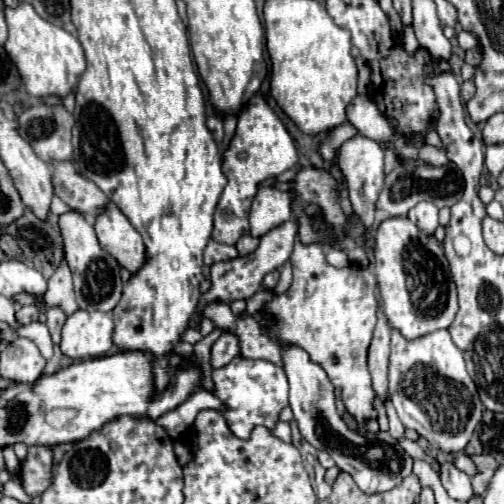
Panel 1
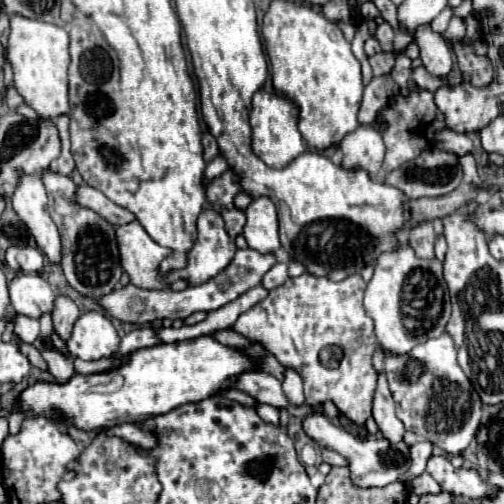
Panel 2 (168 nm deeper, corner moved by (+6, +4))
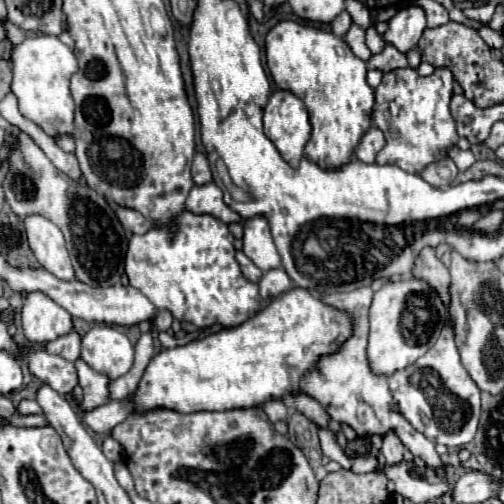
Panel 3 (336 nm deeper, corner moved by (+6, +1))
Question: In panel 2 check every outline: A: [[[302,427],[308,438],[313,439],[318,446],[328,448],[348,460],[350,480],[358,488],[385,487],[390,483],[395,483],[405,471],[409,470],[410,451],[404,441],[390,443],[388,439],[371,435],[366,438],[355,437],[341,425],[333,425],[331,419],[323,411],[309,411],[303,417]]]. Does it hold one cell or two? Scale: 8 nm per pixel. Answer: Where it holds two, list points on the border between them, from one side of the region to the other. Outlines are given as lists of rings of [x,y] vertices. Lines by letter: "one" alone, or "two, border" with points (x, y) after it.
A: one

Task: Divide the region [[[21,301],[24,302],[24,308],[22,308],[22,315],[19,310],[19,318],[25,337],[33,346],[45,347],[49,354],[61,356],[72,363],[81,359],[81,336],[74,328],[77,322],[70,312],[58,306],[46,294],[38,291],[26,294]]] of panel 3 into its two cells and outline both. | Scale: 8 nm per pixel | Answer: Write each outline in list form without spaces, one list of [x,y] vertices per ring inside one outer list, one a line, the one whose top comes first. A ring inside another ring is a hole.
[[[38,291],[31,292],[21,298],[21,301],[24,302],[24,308],[22,308],[22,315],[19,310],[19,318],[24,328],[25,337],[33,346],[45,347],[45,344],[49,344],[75,329],[77,322],[70,312],[67,312],[62,306],[58,306],[46,294]]]
[[[74,329],[65,336],[60,336],[49,344],[45,344],[45,350],[49,354],[61,356],[72,363],[76,362],[81,359],[81,336]]]

